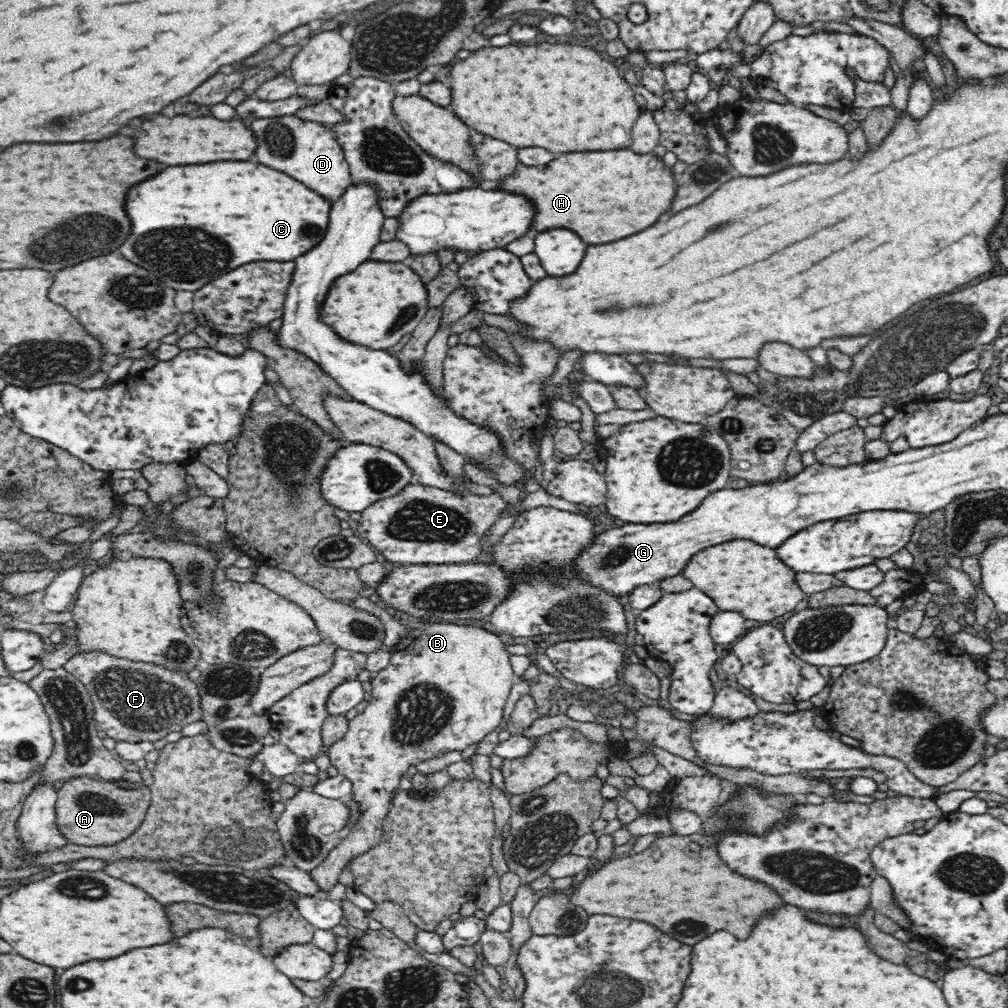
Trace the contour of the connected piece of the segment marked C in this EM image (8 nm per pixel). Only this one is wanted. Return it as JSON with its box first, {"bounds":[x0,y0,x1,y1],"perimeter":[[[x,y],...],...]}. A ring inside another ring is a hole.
{"bounds":[118,160,332,293],"perimeter":[[[222,160],[212,164],[168,166],[150,180],[134,184],[126,194],[126,218],[130,218],[130,236],[118,248],[126,260],[156,276],[169,288],[196,293],[212,280],[248,262],[278,260],[278,250],[294,260],[314,248],[328,224],[332,204],[296,182],[294,178],[254,162]],[[190,240],[190,256],[180,256]]]}

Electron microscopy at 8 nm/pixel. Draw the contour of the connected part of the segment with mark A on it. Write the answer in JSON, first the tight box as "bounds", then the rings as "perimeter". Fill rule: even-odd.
{"bounds":[55,777,151,849],"perimeter":[[[74,777],[57,790],[55,823],[66,842],[99,849],[123,841],[136,831],[150,806],[151,790],[142,783]]]}

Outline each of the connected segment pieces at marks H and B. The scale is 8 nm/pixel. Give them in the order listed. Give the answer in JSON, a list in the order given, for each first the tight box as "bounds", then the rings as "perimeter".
[{"bounds":[491,150,676,246],"perimeter":[[[630,150],[618,152],[568,152],[548,162],[546,166],[524,166],[518,161],[512,175],[504,175],[491,184],[498,192],[509,192],[525,198],[534,214],[528,225],[529,234],[540,234],[554,228],[566,228],[578,234],[588,246],[606,244],[626,238],[654,224],[658,216],[670,206],[675,195],[676,183],[671,169],[666,168],[660,158],[654,155],[638,154]]]},{"bounds":[309,620,513,894],"perimeter":[[[428,620],[415,621],[413,625],[408,625],[406,636],[400,638],[396,644],[391,646],[391,656],[387,666],[379,670],[376,677],[370,679],[366,684],[367,688],[371,690],[371,696],[370,700],[367,701],[364,712],[361,712],[358,716],[349,720],[348,732],[339,742],[329,746],[326,753],[328,757],[330,757],[332,765],[338,769],[338,773],[346,776],[347,779],[351,781],[351,784],[353,785],[352,796],[354,796],[354,799],[359,803],[359,807],[362,808],[363,816],[360,821],[354,824],[353,828],[349,829],[347,834],[345,834],[339,841],[336,848],[328,854],[326,860],[324,860],[318,868],[309,871],[310,879],[314,881],[314,885],[316,885],[316,889],[319,890],[319,892],[329,894],[330,890],[337,884],[339,876],[345,874],[345,864],[356,855],[360,855],[363,852],[366,852],[369,848],[372,848],[380,840],[380,837],[382,836],[382,820],[385,820],[386,814],[390,812],[393,790],[398,788],[400,777],[403,773],[408,771],[409,765],[416,766],[417,763],[433,758],[443,752],[452,750],[462,751],[470,744],[478,744],[483,736],[486,736],[488,732],[491,732],[498,726],[500,719],[502,718],[502,709],[506,704],[512,685],[513,670],[510,662],[510,654],[507,651],[504,642],[501,640],[500,635],[492,633],[483,627],[454,623],[433,623]]]}]

